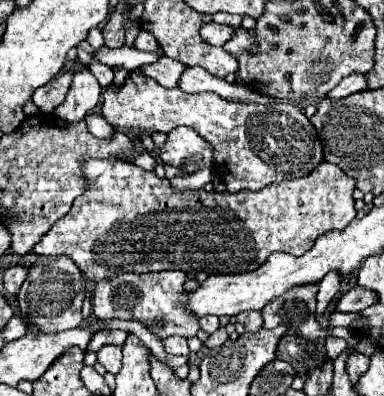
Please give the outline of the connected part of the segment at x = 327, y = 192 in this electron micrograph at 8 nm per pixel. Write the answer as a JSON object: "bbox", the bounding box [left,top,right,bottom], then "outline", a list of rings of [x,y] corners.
{"bbox":[34,160,356,280],"outline":[[[88,160],[82,166],[86,176],[86,192],[78,196],[66,216],[62,216],[48,234],[40,238],[34,252],[40,256],[68,256],[82,274],[92,280],[110,280],[126,272],[160,272],[182,270],[186,274],[240,274],[262,266],[272,252],[288,252],[302,256],[312,248],[316,236],[336,228],[342,230],[356,216],[352,192],[356,182],[340,168],[322,162],[314,172],[302,178],[284,180],[262,188],[260,192],[206,192],[206,190],[174,190],[166,178],[138,168],[126,160]]]}

